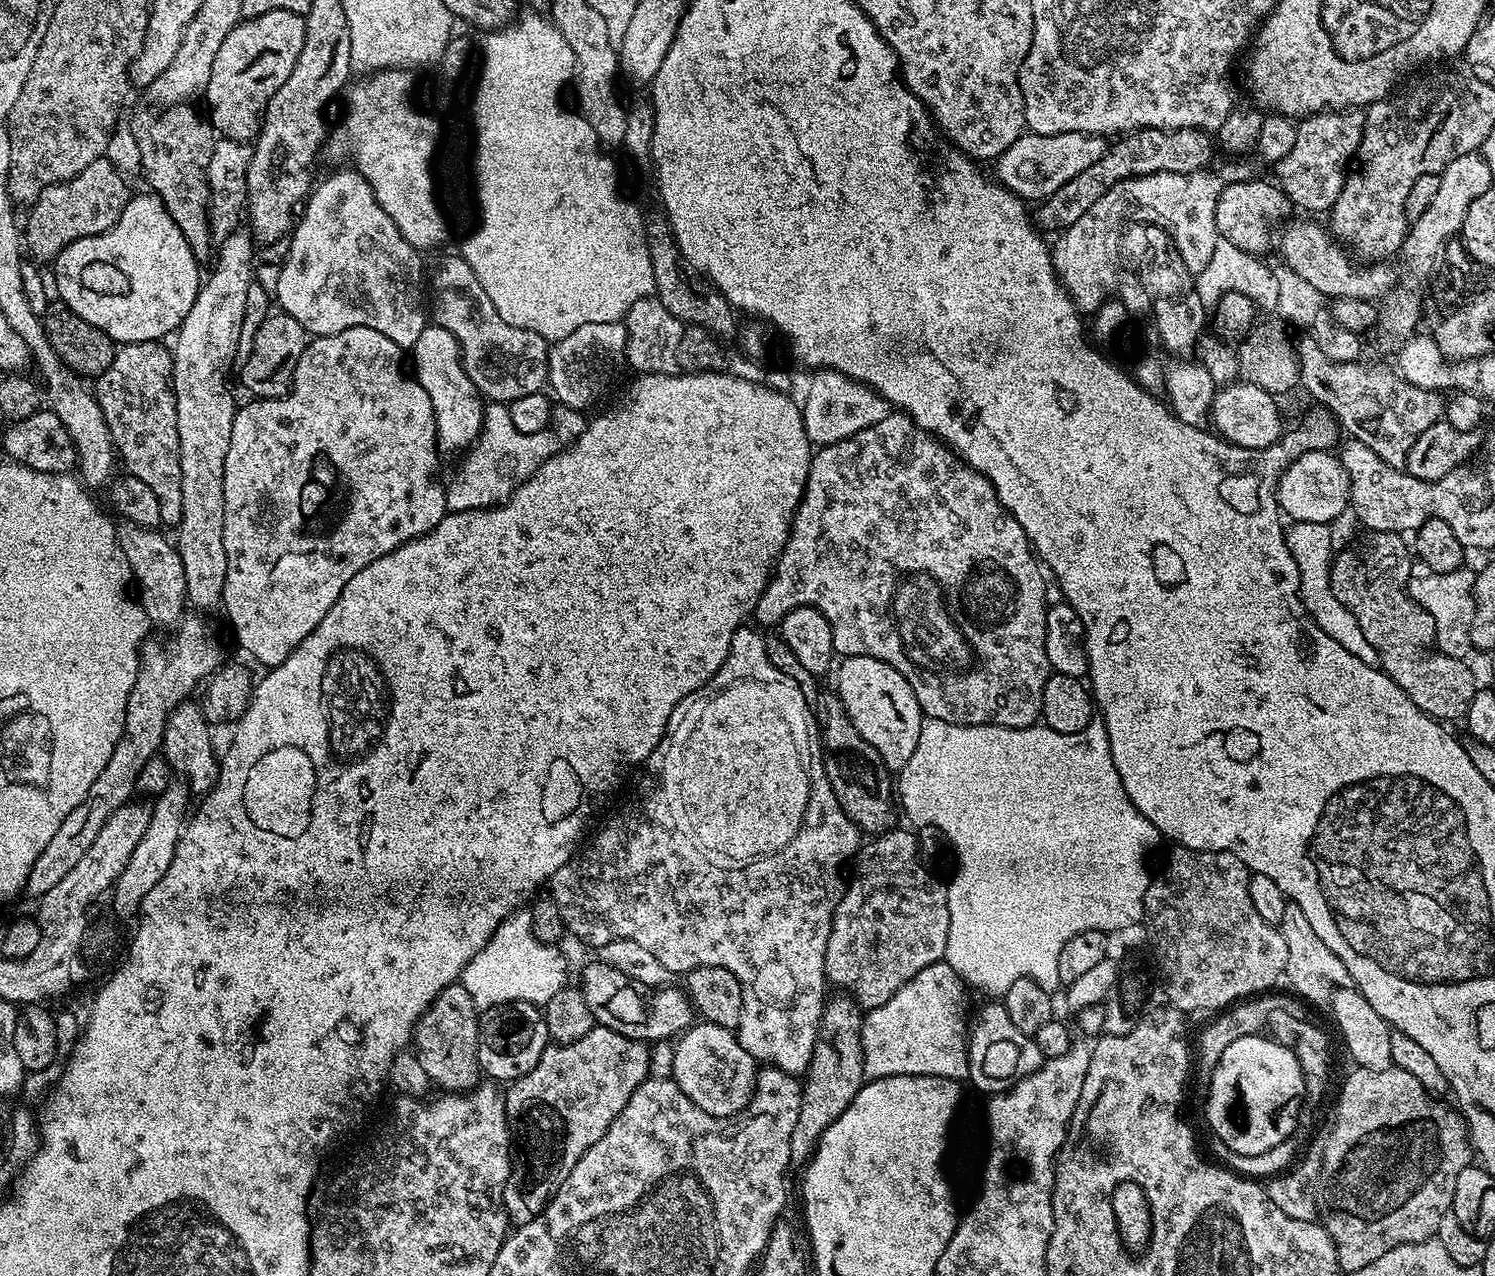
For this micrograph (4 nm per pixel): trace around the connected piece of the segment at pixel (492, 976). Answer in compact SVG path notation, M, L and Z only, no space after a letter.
M517 910L502 921L498 930L464 968L462 983L477 1010L487 1010L499 1004L528 1002L543 1006L566 987L568 964L552 944L543 944L532 929L531 911Z

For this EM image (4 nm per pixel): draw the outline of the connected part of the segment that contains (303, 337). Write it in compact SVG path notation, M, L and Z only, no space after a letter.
M273 311L258 326L258 334L254 334L254 346L243 357L244 365L240 368L240 380L244 388L253 397L262 400L280 400L292 391L294 370L298 366L298 358L302 358L304 347L310 339L302 322L290 318L284 312Z

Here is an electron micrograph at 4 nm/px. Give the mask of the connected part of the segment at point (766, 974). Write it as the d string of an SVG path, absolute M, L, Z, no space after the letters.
M741 626L736 633L734 638L730 642L730 650L728 656L722 662L722 666L714 673L708 683L703 688L699 688L697 692L691 692L682 702L678 702L678 706L674 710L674 714L670 714L670 722L668 728L664 732L663 738L658 742L658 746L650 754L650 758L644 761L642 765L642 773L644 777L636 784L636 793L632 796L632 801L625 806L621 812L616 812L608 821L604 824L604 829L589 842L588 845L585 843L583 847L579 849L573 855L572 859L567 860L565 864L553 874L550 881L550 889L552 888L552 897L550 897L551 903L554 905L555 915L560 916L560 920L577 936L580 940L585 940L588 944L594 944L593 946L601 946L606 943L610 943L611 940L622 939L622 940L633 940L642 946L645 950L650 950L657 961L661 963L669 973L680 972L679 974L687 974L690 970L694 970L698 966L722 966L722 970L730 970L730 974L734 974L738 978L738 982L742 986L742 1018L740 1024L735 1028L736 1040L742 1046L742 1050L746 1050L746 1054L750 1054L753 1060L759 1062L764 1066L771 1066L787 1072L788 1075L799 1077L801 1074L807 1073L808 1063L812 1061L812 1055L814 1054L814 1042L816 1041L816 1035L820 1029L820 1016L824 1013L824 1006L826 1003L826 995L824 996L824 988L826 989L826 981L824 978L824 959L826 958L826 942L830 938L830 926L832 925L832 919L834 918L834 910L838 906L838 902L844 896L844 890L846 887L846 876L840 871L845 868L846 865L855 857L858 849L862 844L862 833L859 828L853 824L852 820L842 809L840 804L836 801L836 797L829 794L827 791L819 792L818 789L812 785L812 744L814 748L814 724L808 721L808 712L810 712L810 705L806 702L802 696L801 690L790 678L786 678L780 670L774 670L774 666L770 662L770 658L766 654L766 646L764 645L764 636L761 633L756 633L755 627L748 628L749 626Z

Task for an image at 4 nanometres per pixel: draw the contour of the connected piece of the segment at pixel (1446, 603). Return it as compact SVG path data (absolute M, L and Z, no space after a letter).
M1467 567L1454 570L1450 574L1425 571L1424 576L1412 574L1408 580L1408 596L1427 614L1434 618L1436 627L1435 651L1450 658L1464 660L1467 652L1473 651L1470 642L1470 622L1474 622L1474 594L1472 587L1475 575Z

